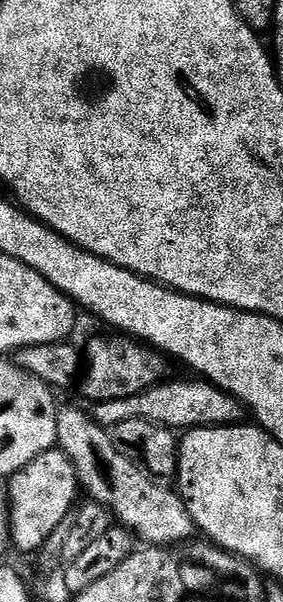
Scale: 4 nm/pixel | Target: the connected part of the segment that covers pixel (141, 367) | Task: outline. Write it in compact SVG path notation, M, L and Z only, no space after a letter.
M115 334L112 340L106 340L103 336L95 336L88 342L87 352L85 348L85 371L81 376L83 396L90 402L98 402L141 394L166 377L163 376L167 372L166 363L164 353L134 338Z

